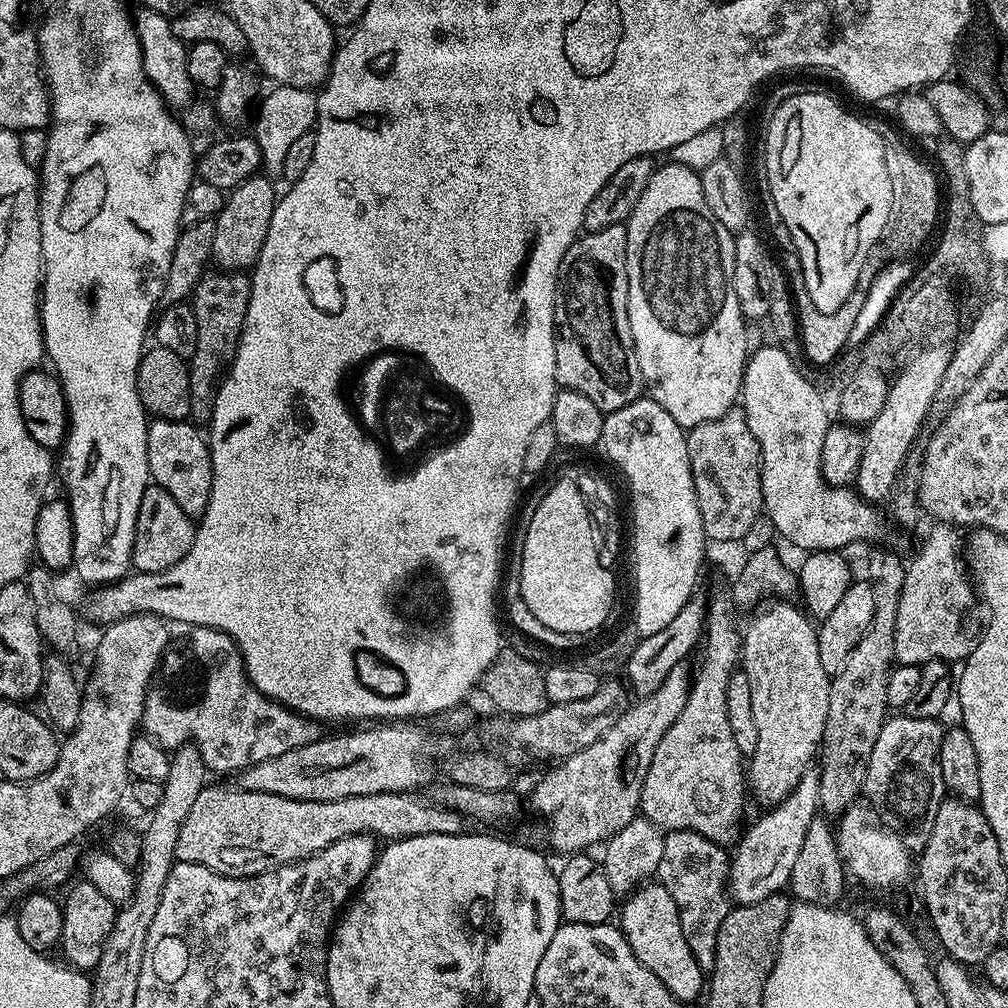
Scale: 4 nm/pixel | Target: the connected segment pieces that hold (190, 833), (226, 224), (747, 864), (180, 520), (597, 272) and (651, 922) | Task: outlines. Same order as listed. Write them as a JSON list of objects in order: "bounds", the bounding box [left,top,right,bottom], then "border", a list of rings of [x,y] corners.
[{"bounds":[176,786,462,876],"border":[[[206,786],[190,806],[176,843],[176,860],[201,864],[223,876],[257,876],[284,864],[294,864],[347,836],[369,835],[391,842],[406,836],[454,834],[462,831],[459,812],[432,803],[428,794],[379,792],[334,802],[282,798],[247,792],[235,786]]]},{"bounds":[212,174,277,270],"border":[[[263,174],[243,180],[237,188],[227,193],[223,208],[215,217],[214,246],[212,260],[224,270],[248,270],[255,265],[266,234],[270,230],[270,218],[276,209],[277,185]]]},{"bounds":[728,770,820,904],"border":[[[809,770],[803,778],[794,786],[794,790],[781,804],[769,807],[765,816],[760,816],[752,825],[747,825],[742,839],[735,845],[730,856],[728,866],[728,890],[731,899],[736,904],[753,904],[762,902],[762,898],[770,898],[770,894],[784,892],[788,888],[790,870],[794,870],[794,862],[798,862],[798,853],[802,850],[802,841],[806,838],[806,830],[810,830],[810,822],[817,819],[820,812],[820,798],[818,786],[820,777],[815,771]]]},{"bounds":[132,483,196,572],"border":[[[149,483],[148,489],[142,494],[142,502],[138,502],[138,518],[134,526],[134,546],[132,547],[132,568],[136,572],[170,570],[174,562],[182,562],[182,558],[186,558],[186,550],[190,550],[195,537],[196,524],[193,517],[188,516],[186,510],[178,506],[178,502],[174,502],[174,497],[162,485]]]},{"bounds":[556,224,646,414],"border":[[[624,224],[606,226],[606,230],[597,232],[585,231],[583,235],[572,241],[570,250],[560,263],[558,278],[556,279],[556,382],[561,389],[577,391],[578,394],[585,395],[600,408],[604,414],[614,410],[622,410],[622,406],[630,406],[630,402],[641,399],[646,385],[642,378],[642,370],[638,370],[638,358],[634,350],[632,341],[632,331],[630,330],[630,318],[628,317],[628,271],[626,270],[626,234],[627,227]]]},{"bounds":[618,882,706,1002],"border":[[[645,882],[631,893],[623,904],[624,909],[621,912],[619,909],[618,912],[618,927],[623,932],[630,950],[634,950],[634,958],[638,958],[638,962],[642,962],[642,966],[646,966],[646,970],[652,972],[654,978],[658,978],[658,982],[662,982],[662,986],[666,986],[666,990],[674,994],[676,1000],[691,1002],[699,996],[701,999],[706,988],[706,972],[697,963],[690,948],[686,946],[686,936],[682,934],[682,922],[678,918],[678,906],[674,898],[670,898],[670,890],[666,890],[658,882]]]}]

